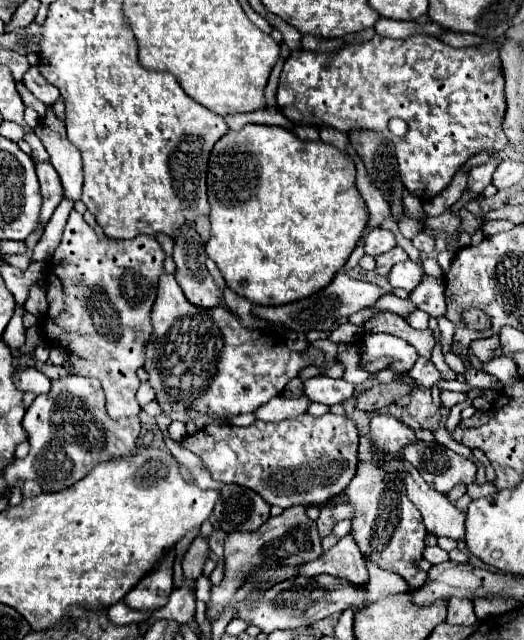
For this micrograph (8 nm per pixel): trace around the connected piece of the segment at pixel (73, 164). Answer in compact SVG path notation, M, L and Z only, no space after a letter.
M46 108L46 116L40 118L34 134L42 140L46 152L50 154L50 164L60 174L64 196L80 200L82 192L82 158L80 150L66 138L64 122L54 114L54 108Z

